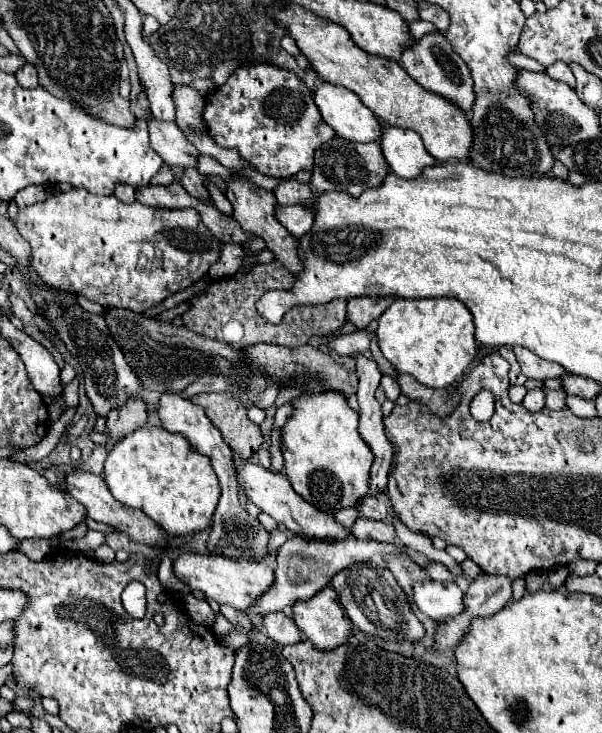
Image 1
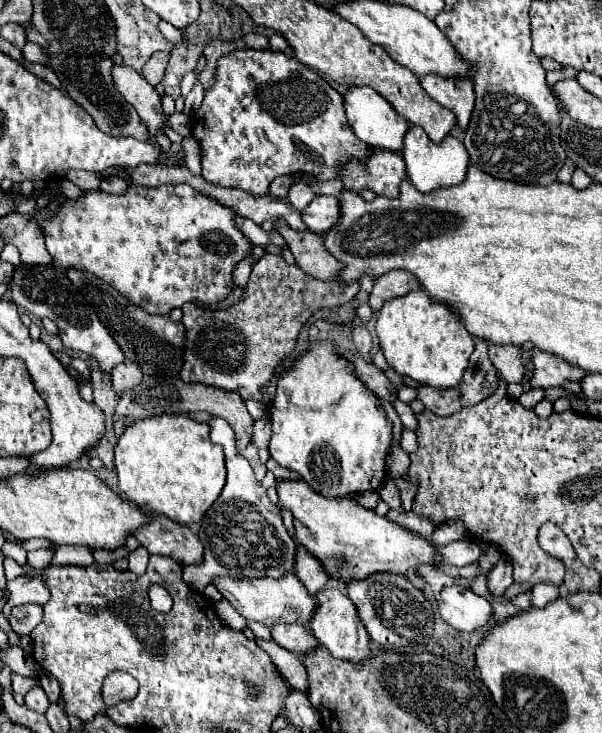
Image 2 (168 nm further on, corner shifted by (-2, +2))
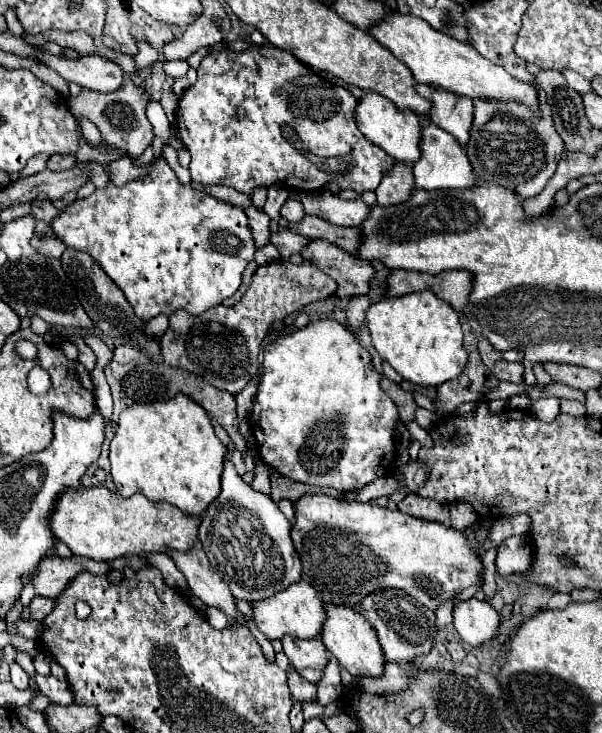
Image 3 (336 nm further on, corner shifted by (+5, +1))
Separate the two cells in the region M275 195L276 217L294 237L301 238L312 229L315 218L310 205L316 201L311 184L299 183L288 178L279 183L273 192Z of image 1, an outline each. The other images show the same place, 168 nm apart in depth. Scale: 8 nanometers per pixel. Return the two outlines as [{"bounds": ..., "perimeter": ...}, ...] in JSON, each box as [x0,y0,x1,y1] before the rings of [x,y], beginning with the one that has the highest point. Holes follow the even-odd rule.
[{"bounds":[273,178,316,206],"perimeter":[[[294,178],[285,179],[279,183],[278,187],[275,187],[273,194],[277,204],[285,206],[310,206],[316,201],[311,190],[311,184],[299,183]]]},{"bounds":[276,205,315,238],"perimeter":[[[276,205],[276,217],[294,237],[301,238],[312,229],[315,218],[310,206],[302,205]]]}]

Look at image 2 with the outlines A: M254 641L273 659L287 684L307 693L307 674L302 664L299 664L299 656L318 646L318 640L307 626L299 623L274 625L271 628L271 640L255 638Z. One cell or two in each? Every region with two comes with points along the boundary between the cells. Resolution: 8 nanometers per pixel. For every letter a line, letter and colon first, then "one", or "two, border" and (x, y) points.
A: two, border (271, 640), (285, 648), (299, 655)

